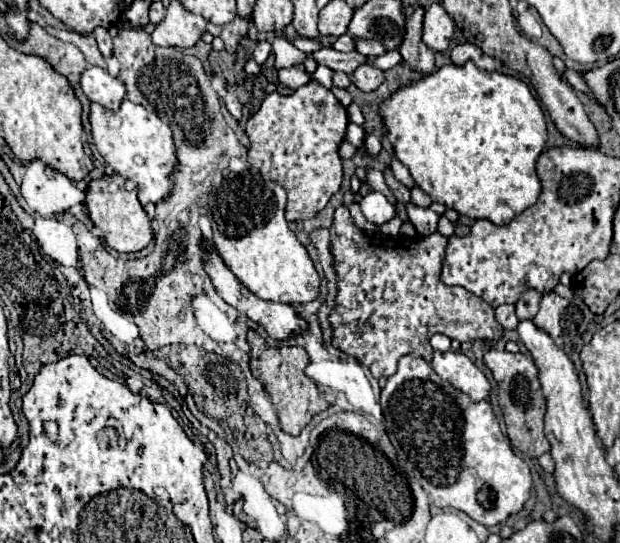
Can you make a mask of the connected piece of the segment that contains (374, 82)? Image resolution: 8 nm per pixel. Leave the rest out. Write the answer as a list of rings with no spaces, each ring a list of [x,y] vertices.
[[[361,65],[361,67],[357,67],[351,75],[349,75],[349,79],[351,79],[351,83],[355,83],[361,91],[365,91],[365,93],[369,93],[369,91],[375,91],[381,83],[383,83],[383,71],[381,69],[375,69],[375,67],[371,67],[371,65]]]

